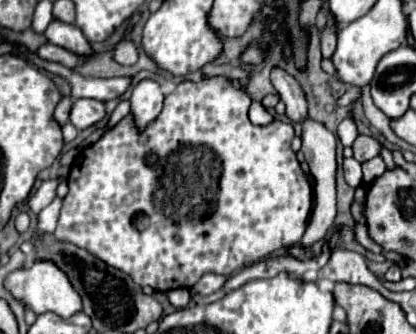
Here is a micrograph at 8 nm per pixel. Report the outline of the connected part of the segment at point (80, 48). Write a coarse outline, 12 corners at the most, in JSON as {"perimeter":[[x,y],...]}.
{"perimeter":[[54,18],[44,30],[48,42],[70,52],[92,52],[76,24]]}

